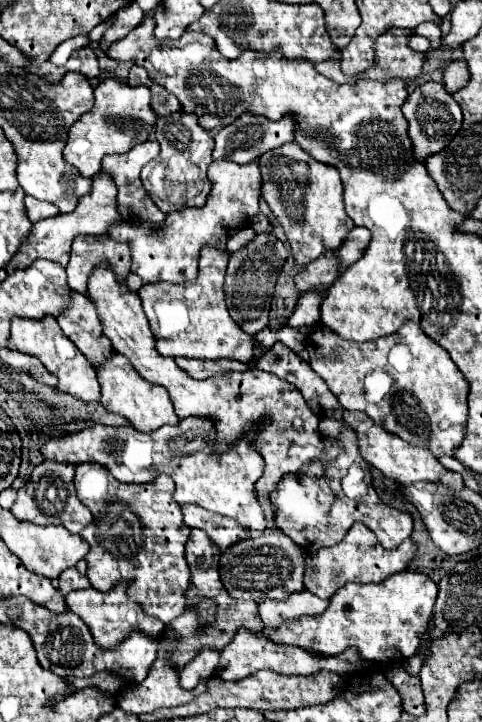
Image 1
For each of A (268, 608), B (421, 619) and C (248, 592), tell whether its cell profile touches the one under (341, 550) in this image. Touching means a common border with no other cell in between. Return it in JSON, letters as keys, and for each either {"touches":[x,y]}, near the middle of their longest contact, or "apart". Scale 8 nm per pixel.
{"A":{"touches":[316,595]},"B":{"touches":[366,583]},"C":{"touches":[304,571]}}

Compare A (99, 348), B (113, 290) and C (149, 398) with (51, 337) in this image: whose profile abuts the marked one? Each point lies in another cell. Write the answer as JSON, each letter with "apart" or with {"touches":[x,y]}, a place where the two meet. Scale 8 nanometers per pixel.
{"A":{"touches":[73,342]},"B":"apart","C":{"touches":[97,381]}}

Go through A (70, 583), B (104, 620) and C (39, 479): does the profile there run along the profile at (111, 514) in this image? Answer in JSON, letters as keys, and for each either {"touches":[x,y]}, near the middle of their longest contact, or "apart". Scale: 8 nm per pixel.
{"A":{"touches":[87,579]},"B":{"touches":[129,597]},"C":{"touches":[81,501]}}

